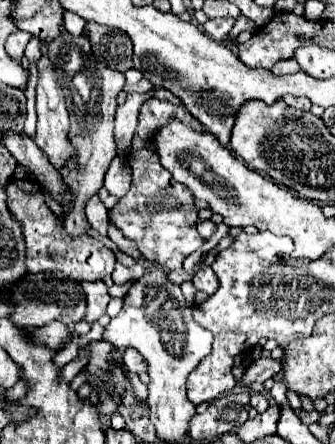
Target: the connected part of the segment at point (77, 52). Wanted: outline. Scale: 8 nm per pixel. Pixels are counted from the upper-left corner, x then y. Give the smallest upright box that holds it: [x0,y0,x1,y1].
[50,29,126,239]

